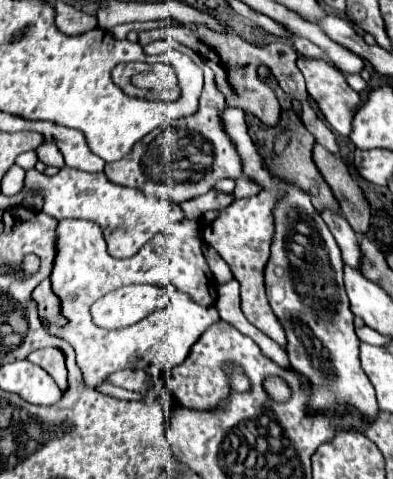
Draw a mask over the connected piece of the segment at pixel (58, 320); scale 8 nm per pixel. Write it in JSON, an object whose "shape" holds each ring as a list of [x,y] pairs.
{"shape":[[[49,279],[41,281],[41,283],[35,287],[33,299],[35,299],[37,307],[39,307],[39,317],[41,317],[43,321],[47,321],[47,325],[63,327],[63,325],[67,323],[67,319],[61,315],[59,297],[53,293]]]}

